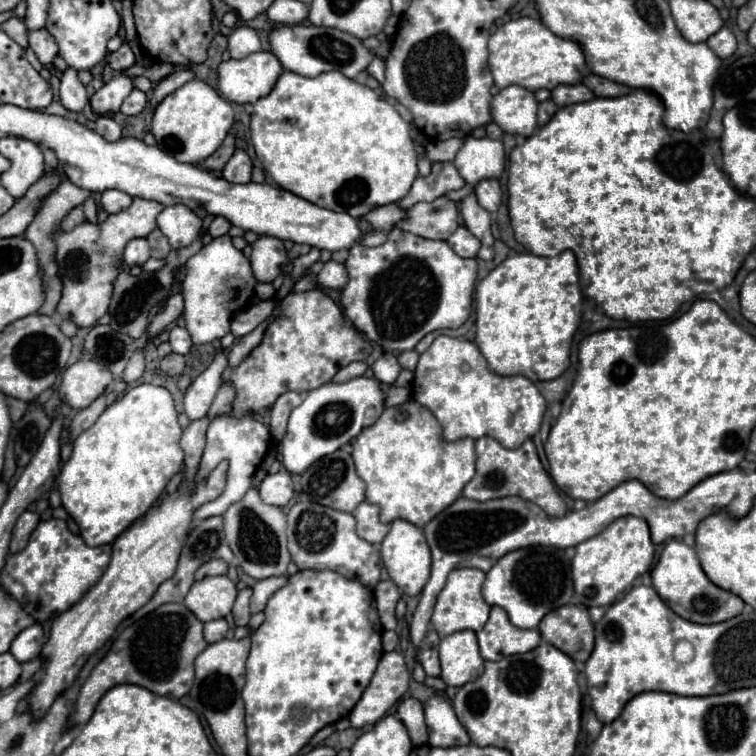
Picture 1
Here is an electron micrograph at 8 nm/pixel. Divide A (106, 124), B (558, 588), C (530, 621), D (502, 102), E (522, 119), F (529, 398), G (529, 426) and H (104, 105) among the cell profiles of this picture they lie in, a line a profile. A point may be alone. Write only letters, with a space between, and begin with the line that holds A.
A
B C
D E
F G
H

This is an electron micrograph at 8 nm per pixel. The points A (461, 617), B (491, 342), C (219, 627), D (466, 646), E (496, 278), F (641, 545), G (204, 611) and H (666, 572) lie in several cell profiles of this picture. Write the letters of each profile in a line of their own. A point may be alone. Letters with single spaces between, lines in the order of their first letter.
A
B E
C
D
F
G
H

